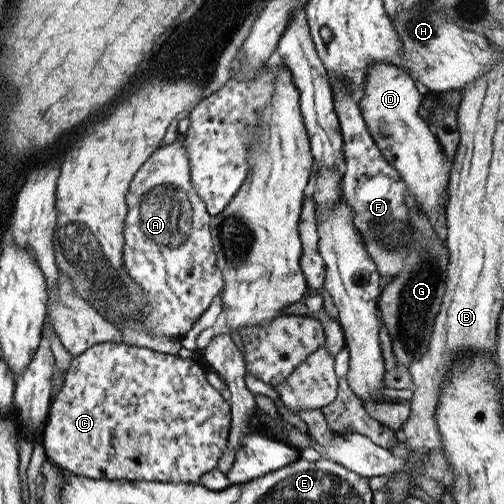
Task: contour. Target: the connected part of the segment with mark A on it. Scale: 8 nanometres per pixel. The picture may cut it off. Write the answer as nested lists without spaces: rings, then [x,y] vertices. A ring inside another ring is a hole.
[[[174,141],[158,147],[136,172],[125,196],[127,215],[123,226],[123,268],[130,279],[142,287],[148,299],[142,312],[143,330],[160,337],[185,336],[223,290],[222,274],[217,267],[211,235],[212,216],[191,185],[188,159],[183,142]]]

